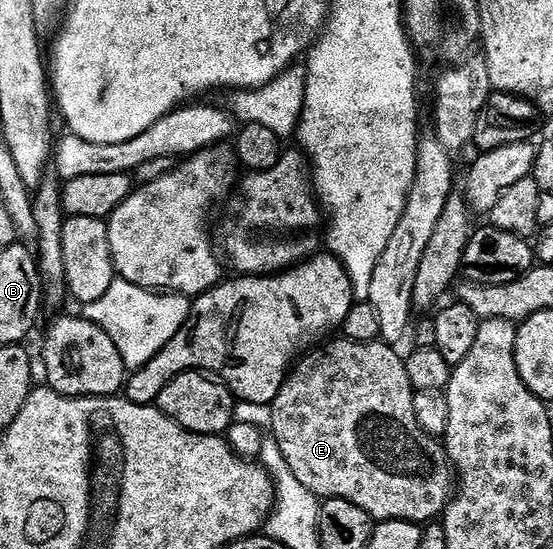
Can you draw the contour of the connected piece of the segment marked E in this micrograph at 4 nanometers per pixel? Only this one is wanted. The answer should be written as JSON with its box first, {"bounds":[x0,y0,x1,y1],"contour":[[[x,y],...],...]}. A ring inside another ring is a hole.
{"bounds":[271,338,453,522],"contour":[[[340,338],[334,344],[326,343],[316,350],[300,357],[296,361],[295,367],[290,371],[285,384],[279,390],[279,394],[271,405],[271,429],[273,428],[272,439],[277,445],[277,449],[283,454],[283,458],[289,463],[289,469],[299,482],[309,493],[325,500],[346,500],[359,510],[363,510],[374,521],[384,522],[387,520],[412,520],[414,522],[426,522],[442,515],[445,509],[451,503],[453,492],[453,480],[449,477],[449,468],[451,469],[451,460],[448,455],[441,453],[440,443],[429,442],[433,444],[421,444],[427,440],[426,433],[421,431],[421,423],[417,421],[413,398],[415,389],[407,370],[405,369],[405,360],[403,356],[397,353],[396,347],[390,346],[384,342],[374,342],[371,344],[360,344],[348,338]]]}

